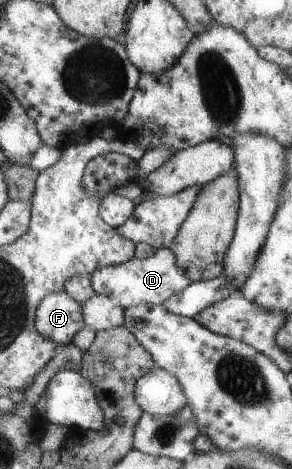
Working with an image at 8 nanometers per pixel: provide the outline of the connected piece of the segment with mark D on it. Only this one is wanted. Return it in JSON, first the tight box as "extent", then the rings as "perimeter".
{"extent":[90,247,192,309],"perimeter":[[[161,247],[147,258],[133,257],[123,264],[100,268],[92,274],[90,279],[95,293],[108,296],[124,309],[137,306],[139,303],[161,305],[192,282],[178,267],[177,259],[169,247]]]}

